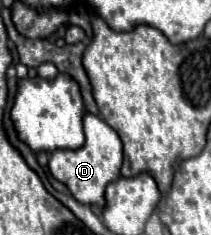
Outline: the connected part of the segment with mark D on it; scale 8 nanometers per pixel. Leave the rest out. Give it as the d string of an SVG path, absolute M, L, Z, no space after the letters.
M92 113L84 115L84 133L86 133L86 141L80 149L52 151L48 167L50 167L52 175L70 189L70 193L74 195L76 201L104 207L106 185L120 177L122 141L120 141L118 133L108 123L104 123L98 115L92 115Z

